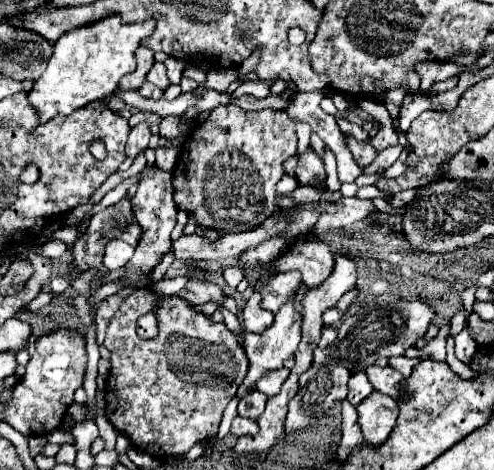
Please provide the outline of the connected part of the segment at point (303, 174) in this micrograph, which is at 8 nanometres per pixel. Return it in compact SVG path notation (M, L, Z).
M308 148L304 154L300 154L298 166L296 166L296 180L306 186L316 186L316 184L326 182L324 162L318 158L318 154L312 148Z

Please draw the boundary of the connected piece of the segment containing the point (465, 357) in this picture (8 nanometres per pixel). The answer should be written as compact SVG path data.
M466 326L460 334L454 336L454 348L458 360L462 360L464 364L468 364L470 358L472 358L472 354L474 354L476 348L478 348L476 338L474 338L474 334L472 334L472 330L470 330L468 326Z

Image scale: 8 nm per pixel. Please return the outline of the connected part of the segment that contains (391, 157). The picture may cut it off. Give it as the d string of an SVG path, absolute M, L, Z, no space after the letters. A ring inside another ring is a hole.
M396 145L381 151L375 160L363 169L365 174L378 174L380 170L388 169L404 150L403 146Z

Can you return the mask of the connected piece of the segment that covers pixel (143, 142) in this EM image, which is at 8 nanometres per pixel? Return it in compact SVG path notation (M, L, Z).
M140 122L138 126L134 126L130 130L128 136L128 144L126 144L126 154L128 156L136 156L138 152L144 152L144 148L148 146L152 132L150 132L150 124L148 122Z

